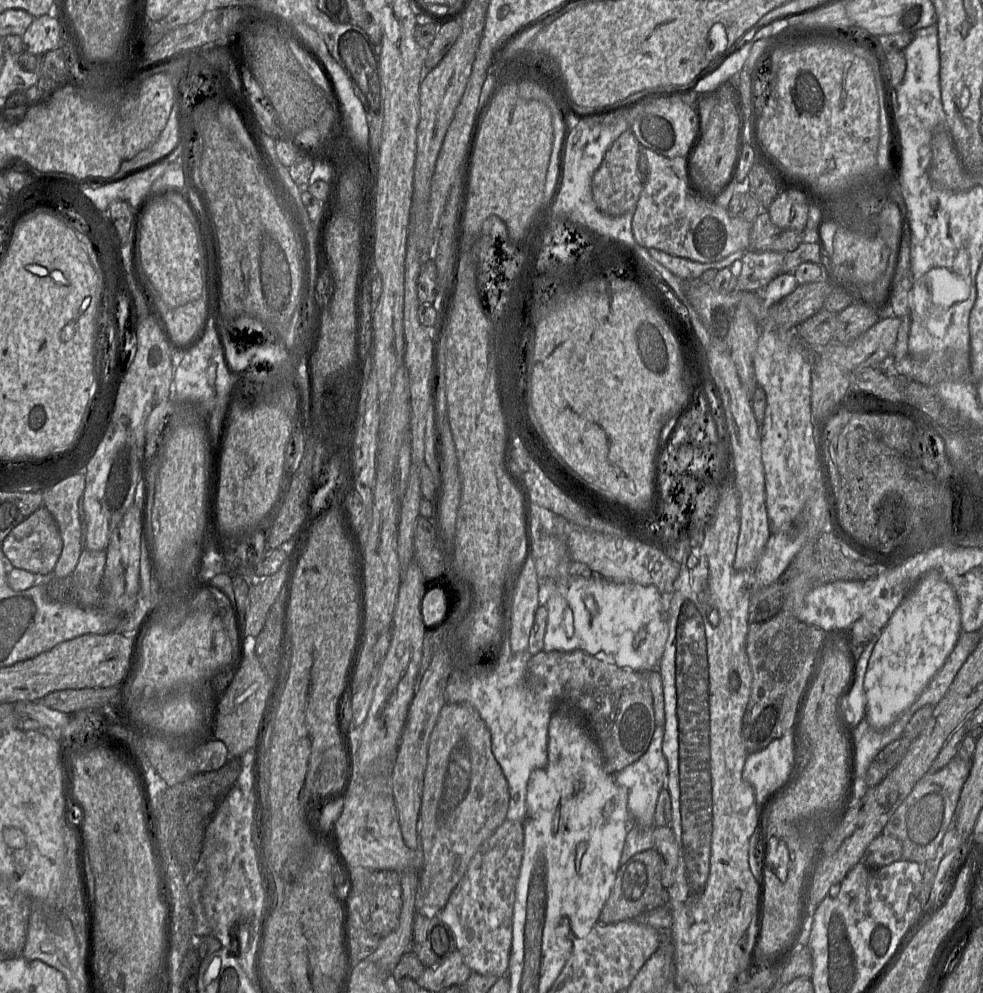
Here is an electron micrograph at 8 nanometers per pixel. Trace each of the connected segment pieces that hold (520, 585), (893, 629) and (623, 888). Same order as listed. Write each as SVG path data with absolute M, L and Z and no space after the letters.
M531 556L517 582L512 584L509 643L513 654L528 651L529 637L539 605L539 584Z
M939 572L926 573L881 630L869 659L864 679L865 718L873 728L889 727L915 702L944 665L961 633L960 606L954 589Z
M648 849L632 856L620 865L610 896L603 906L598 923L612 924L635 919L638 915L664 905L664 887L661 882L660 858L655 849Z

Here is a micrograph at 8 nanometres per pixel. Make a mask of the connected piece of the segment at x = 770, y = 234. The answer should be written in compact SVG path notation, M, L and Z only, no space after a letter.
M763 210L752 222L748 250L788 253L802 242L803 231L778 227L772 222L768 211Z

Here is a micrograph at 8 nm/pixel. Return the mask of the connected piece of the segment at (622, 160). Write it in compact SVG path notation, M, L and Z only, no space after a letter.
M630 130L624 131L606 152L600 167L592 177L593 199L603 213L619 216L634 211L643 190L638 173L639 143Z

